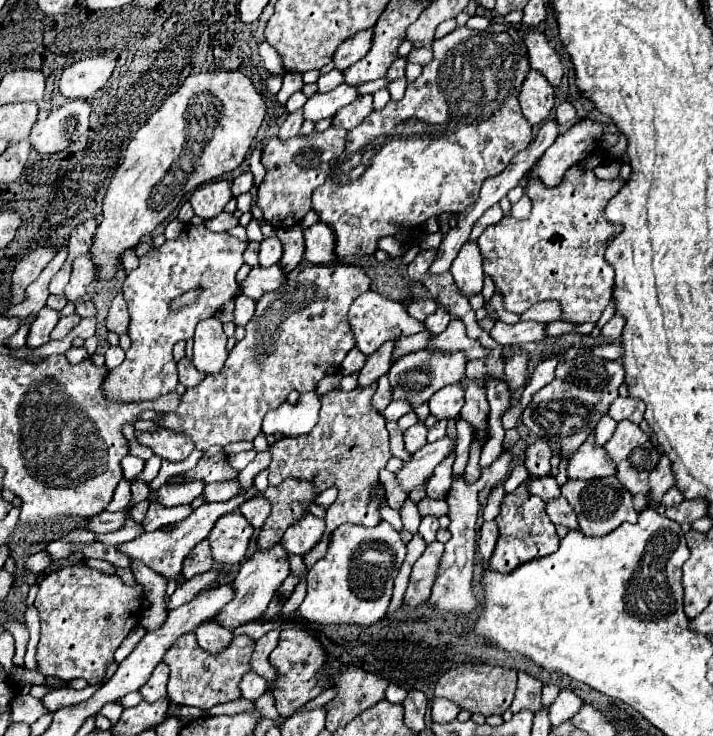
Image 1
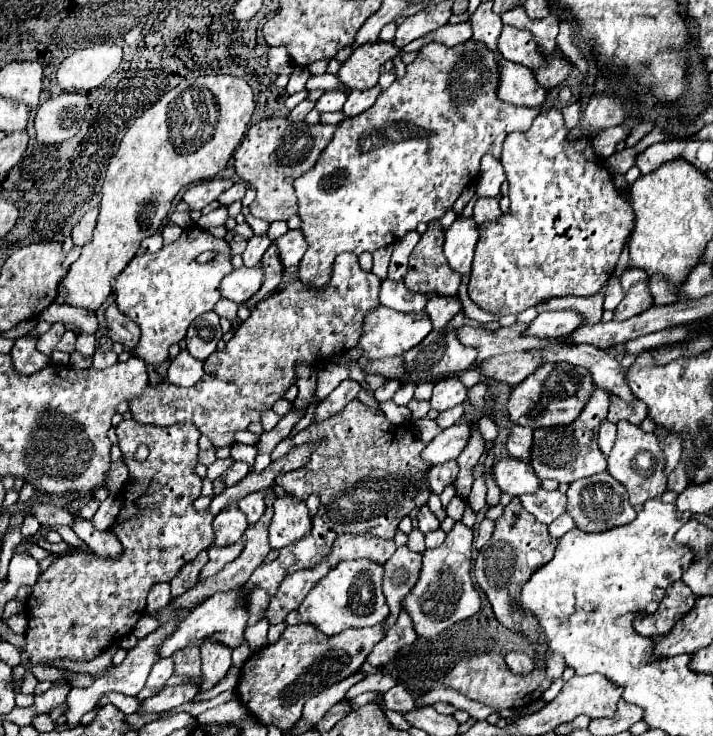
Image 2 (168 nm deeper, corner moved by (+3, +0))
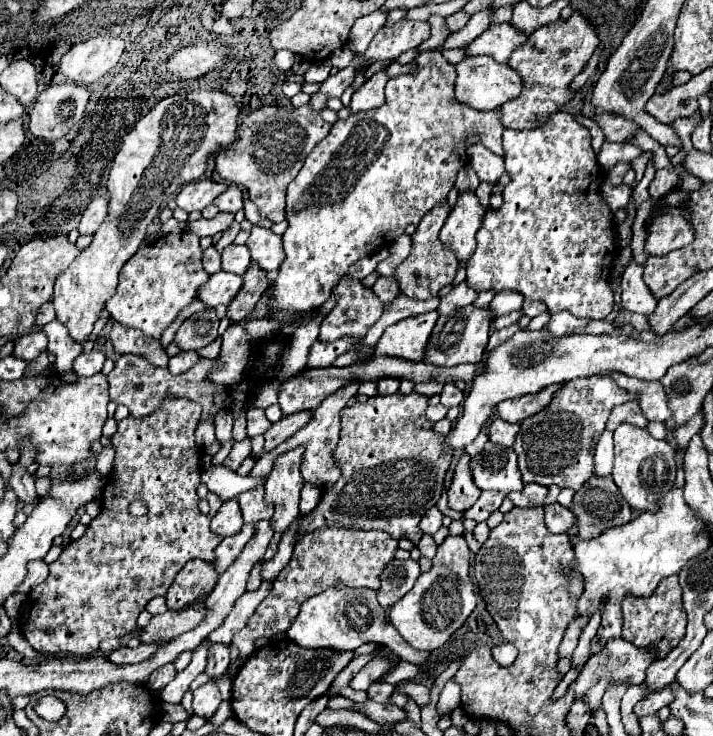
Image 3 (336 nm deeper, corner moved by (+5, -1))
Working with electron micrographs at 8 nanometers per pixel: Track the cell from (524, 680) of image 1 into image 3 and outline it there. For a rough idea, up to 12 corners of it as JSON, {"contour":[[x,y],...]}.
{"contour":[[513,644],[493,648],[497,664],[513,664],[517,648]]}

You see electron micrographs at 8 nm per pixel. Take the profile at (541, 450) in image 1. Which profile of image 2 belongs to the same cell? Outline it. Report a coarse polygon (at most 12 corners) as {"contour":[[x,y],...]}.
{"contour":[[511,427],[507,451],[527,461],[533,443],[531,427]]}

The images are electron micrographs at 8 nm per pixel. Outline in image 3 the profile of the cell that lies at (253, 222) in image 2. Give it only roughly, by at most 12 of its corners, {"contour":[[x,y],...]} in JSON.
{"contour":[[253,224],[251,260],[269,276],[285,260],[283,238]]}

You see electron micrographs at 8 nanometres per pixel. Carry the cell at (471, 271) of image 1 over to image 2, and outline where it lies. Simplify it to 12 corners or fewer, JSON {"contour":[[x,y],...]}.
{"contour":[[457,217],[443,251],[453,271],[471,273],[479,225]]}

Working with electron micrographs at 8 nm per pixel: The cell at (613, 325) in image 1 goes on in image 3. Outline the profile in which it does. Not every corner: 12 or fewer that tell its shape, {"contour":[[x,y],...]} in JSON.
{"contour":[[631,262],[621,278],[621,306],[651,316],[657,300]]}

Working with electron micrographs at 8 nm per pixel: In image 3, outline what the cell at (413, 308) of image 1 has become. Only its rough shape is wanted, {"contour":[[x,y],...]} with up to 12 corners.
{"contour":[[395,278],[375,282],[373,292],[383,304],[389,304],[401,294]]}

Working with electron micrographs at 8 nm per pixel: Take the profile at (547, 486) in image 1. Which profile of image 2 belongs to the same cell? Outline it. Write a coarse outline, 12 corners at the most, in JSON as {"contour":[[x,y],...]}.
{"contour":[[515,457],[493,465],[501,493],[535,493],[539,479],[531,465]]}

